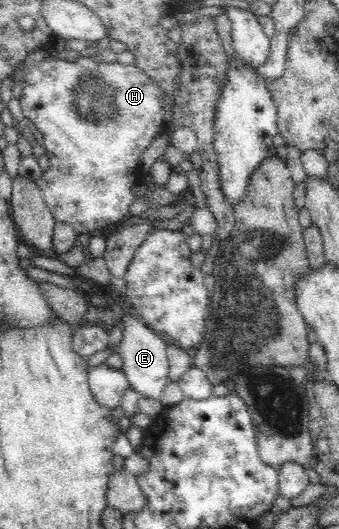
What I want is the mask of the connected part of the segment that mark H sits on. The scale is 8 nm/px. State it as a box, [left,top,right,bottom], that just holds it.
[18,50,165,234]

